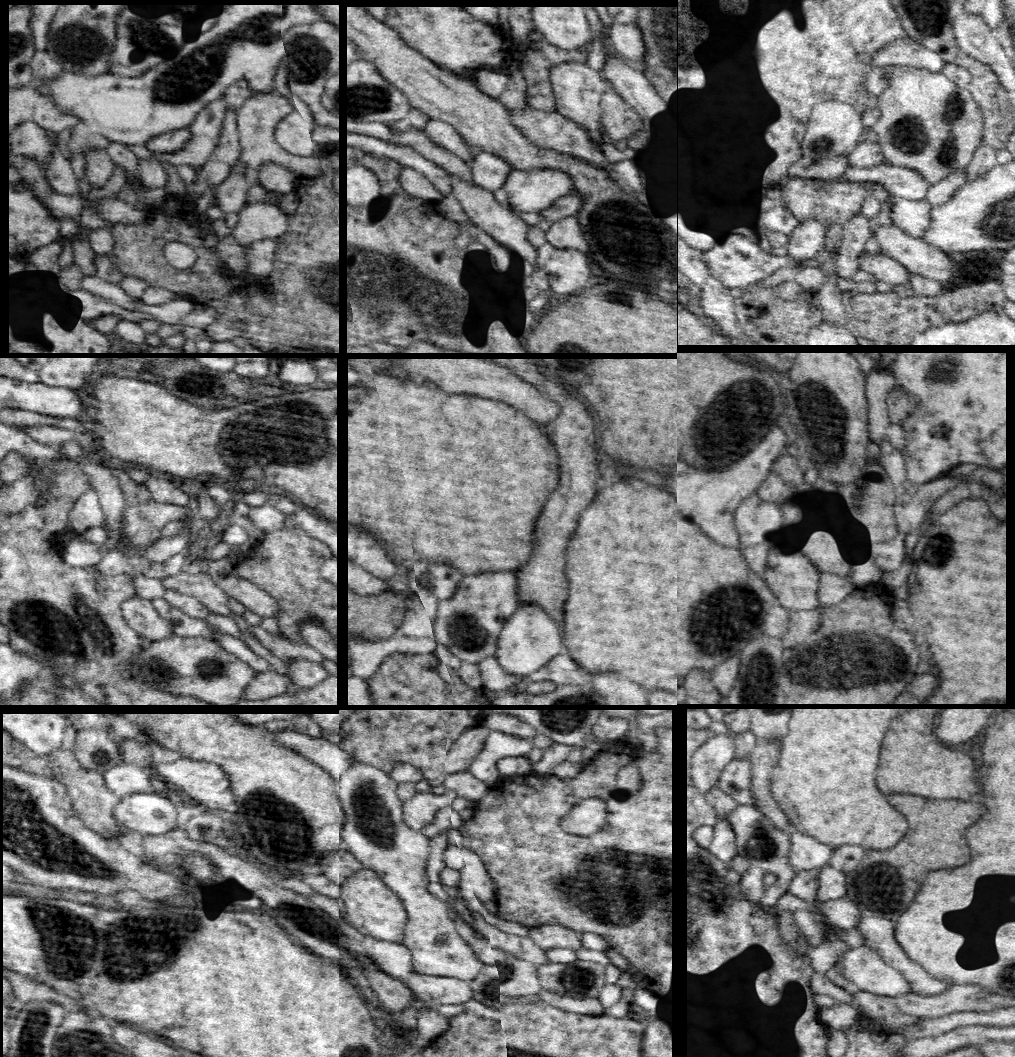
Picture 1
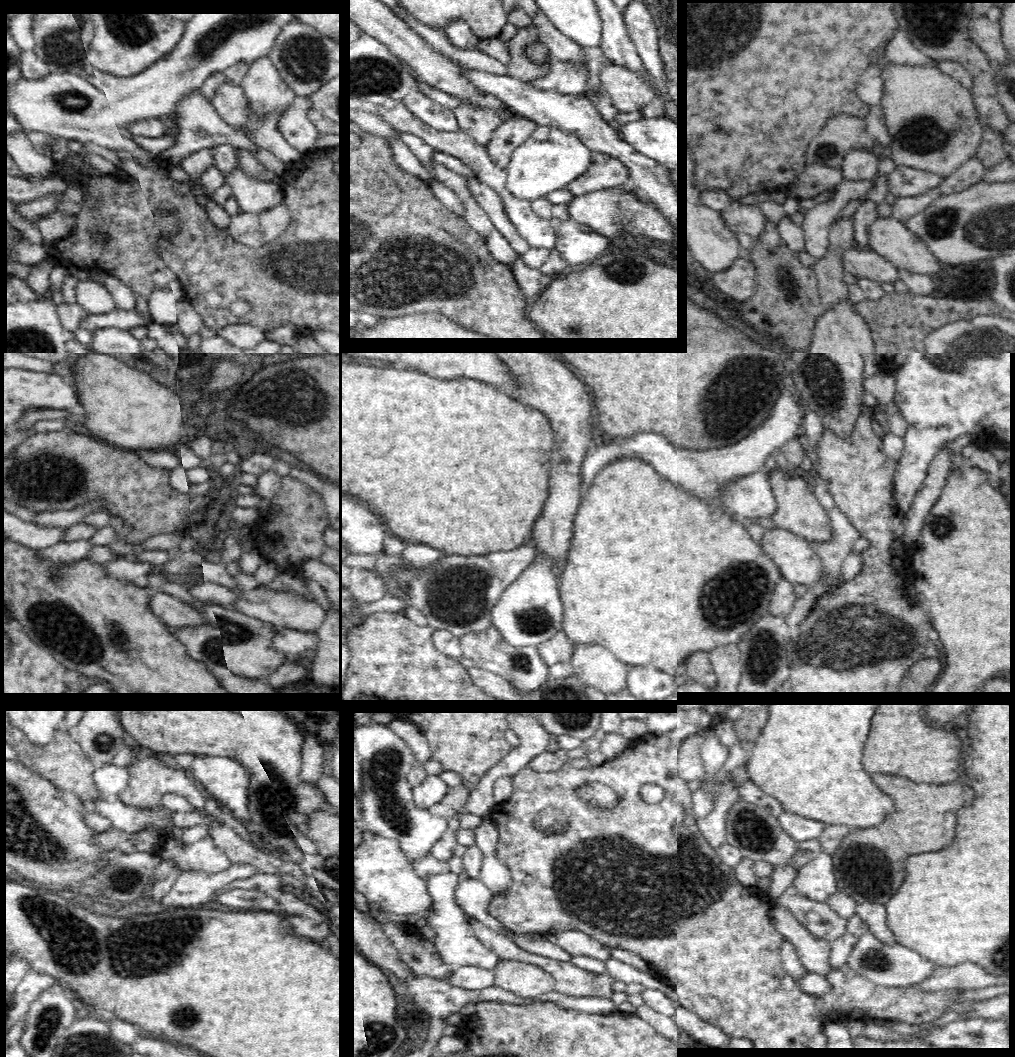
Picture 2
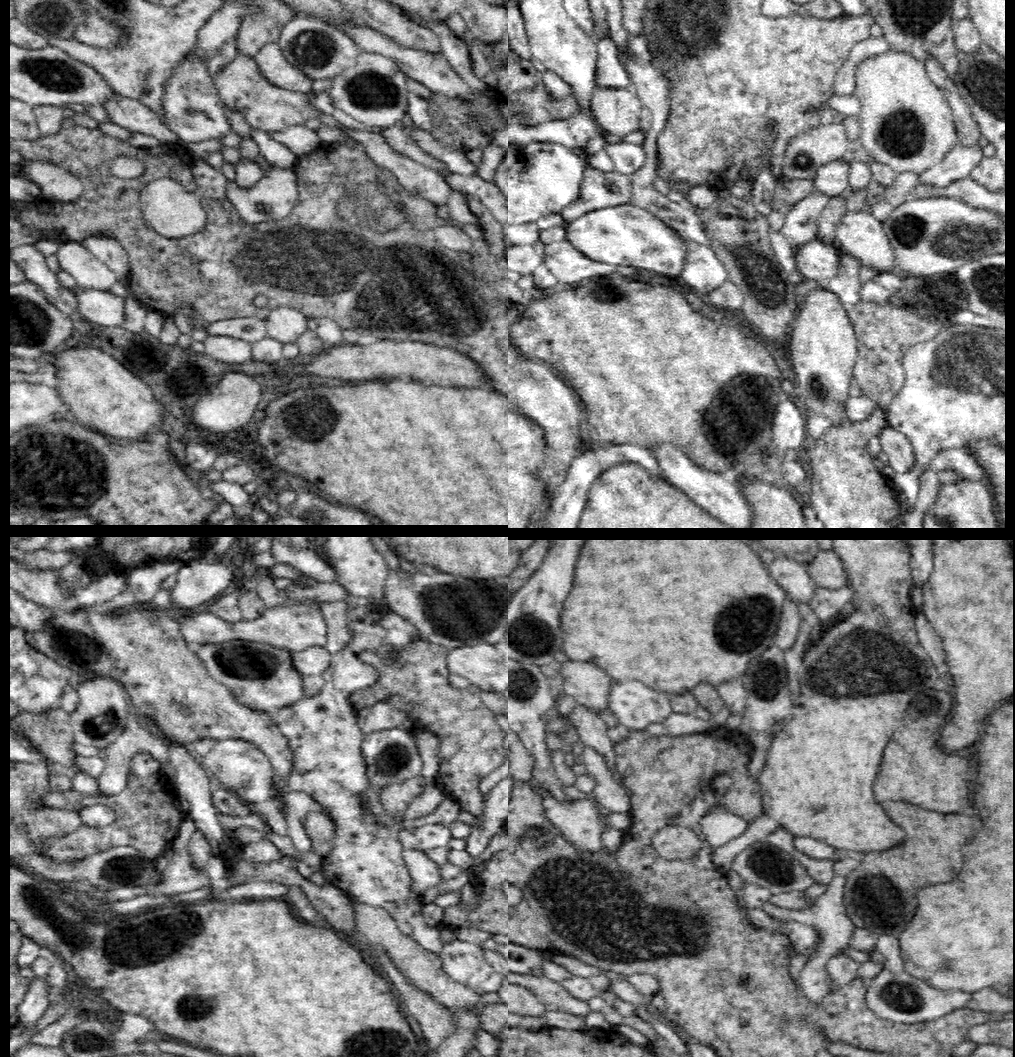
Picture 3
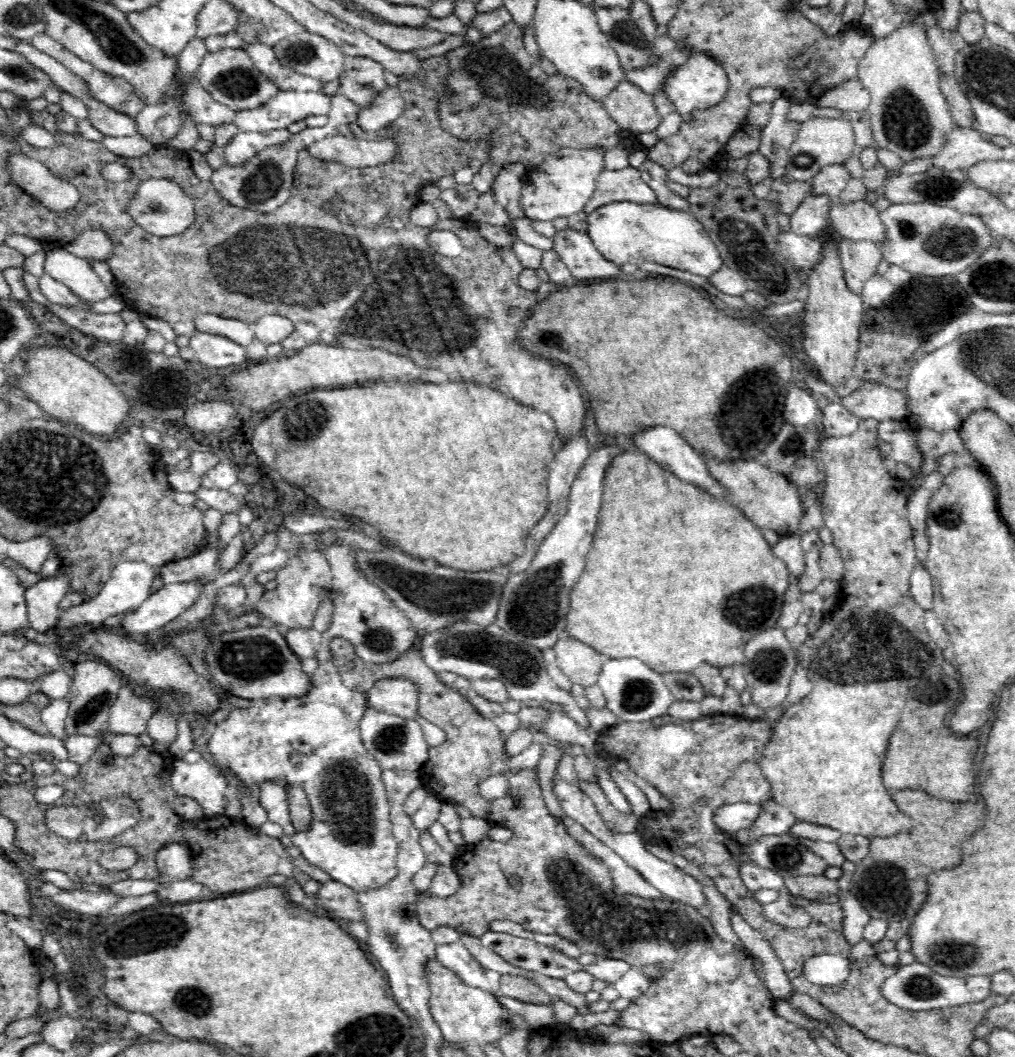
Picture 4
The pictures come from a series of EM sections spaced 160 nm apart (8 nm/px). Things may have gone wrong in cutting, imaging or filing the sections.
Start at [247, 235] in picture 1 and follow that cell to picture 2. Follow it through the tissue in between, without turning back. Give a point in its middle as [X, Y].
[252, 197]

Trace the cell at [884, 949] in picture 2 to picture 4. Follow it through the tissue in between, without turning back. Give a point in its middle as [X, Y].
[915, 988]

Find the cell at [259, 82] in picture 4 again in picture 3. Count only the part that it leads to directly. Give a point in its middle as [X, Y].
[268, 108]

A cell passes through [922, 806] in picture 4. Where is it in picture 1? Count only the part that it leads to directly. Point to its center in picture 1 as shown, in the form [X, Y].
[884, 885]

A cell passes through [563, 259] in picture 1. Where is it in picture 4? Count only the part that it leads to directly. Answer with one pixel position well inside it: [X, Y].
[576, 250]

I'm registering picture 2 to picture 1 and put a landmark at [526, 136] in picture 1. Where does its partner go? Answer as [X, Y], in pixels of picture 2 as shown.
[528, 112]

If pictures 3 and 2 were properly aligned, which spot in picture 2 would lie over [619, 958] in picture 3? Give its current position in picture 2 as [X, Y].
[634, 943]

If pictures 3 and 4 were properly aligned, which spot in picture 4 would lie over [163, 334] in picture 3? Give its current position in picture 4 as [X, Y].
[153, 338]

